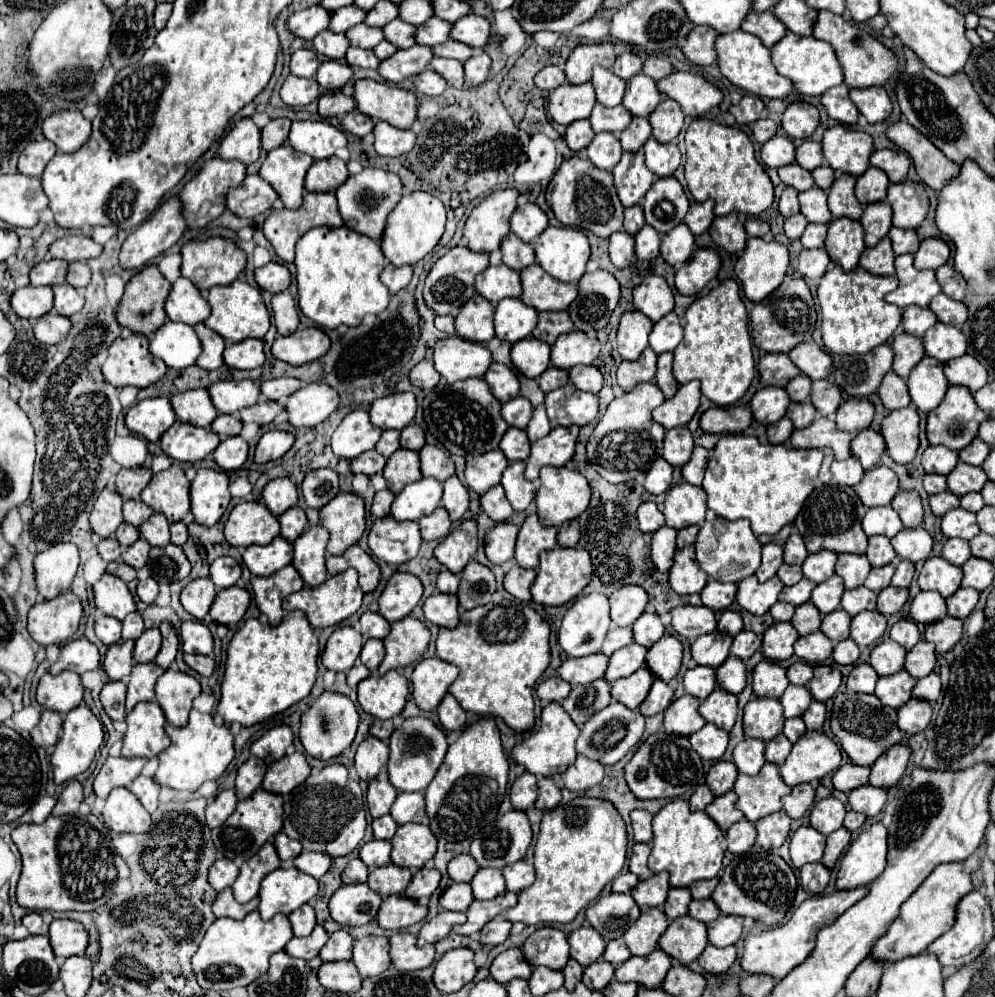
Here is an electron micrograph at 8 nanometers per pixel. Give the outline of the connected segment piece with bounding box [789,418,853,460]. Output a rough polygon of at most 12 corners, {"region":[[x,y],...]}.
{"region":[[817,418],[789,438],[793,448],[833,448],[835,460],[851,456],[851,434],[831,418]]}

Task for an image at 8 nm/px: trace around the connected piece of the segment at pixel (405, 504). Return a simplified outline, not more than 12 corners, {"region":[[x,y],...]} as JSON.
{"region":[[421,478],[395,496],[395,520],[431,514],[443,496],[443,484]]}

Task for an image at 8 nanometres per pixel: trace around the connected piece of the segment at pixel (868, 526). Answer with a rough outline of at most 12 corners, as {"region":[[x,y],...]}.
{"region":[[891,506],[869,508],[863,518],[867,536],[893,538],[903,528]]}

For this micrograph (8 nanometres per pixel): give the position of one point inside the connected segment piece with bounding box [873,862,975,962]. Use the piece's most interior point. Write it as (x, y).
(930, 911)

